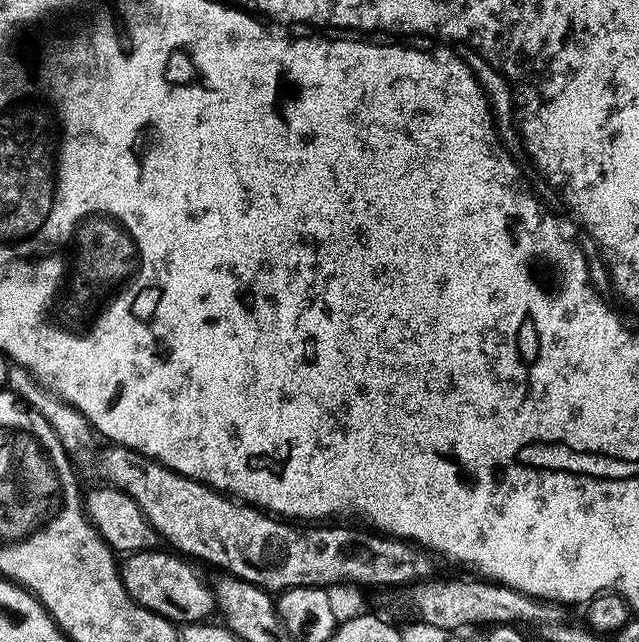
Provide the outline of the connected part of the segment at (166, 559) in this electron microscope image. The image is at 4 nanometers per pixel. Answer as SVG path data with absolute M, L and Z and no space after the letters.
M137 552L129 555L121 565L123 585L135 604L177 626L191 626L211 621L212 612L214 616L217 611L213 585L204 581L204 576L196 569L199 567L195 563L176 554L170 556L159 552Z

